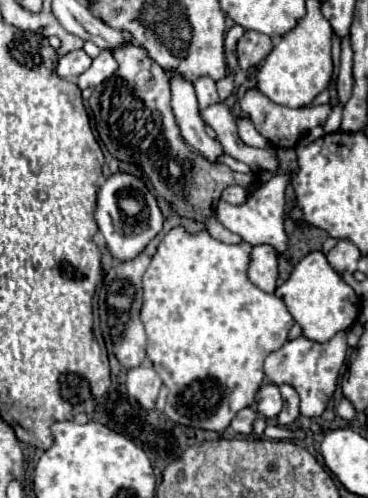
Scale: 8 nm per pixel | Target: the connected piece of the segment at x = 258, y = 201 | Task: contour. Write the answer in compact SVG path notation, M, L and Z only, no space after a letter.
M273 176L267 184L263 184L261 188L257 188L243 206L231 206L227 202L219 202L217 214L219 220L223 222L225 228L229 228L231 232L239 234L245 242L259 246L259 244L269 244L275 254L285 254L289 248L289 236L285 232L283 226L283 210L285 210L285 184L289 182L291 176Z

